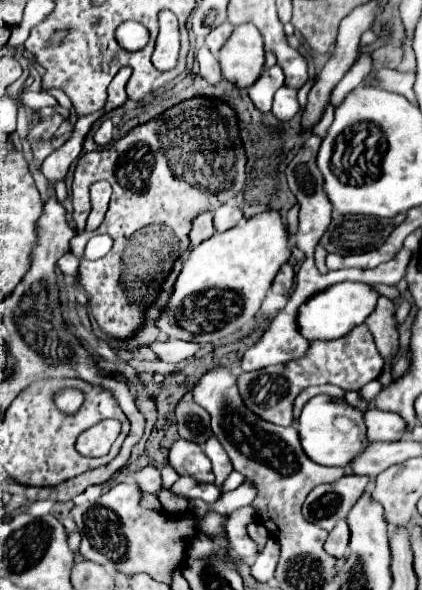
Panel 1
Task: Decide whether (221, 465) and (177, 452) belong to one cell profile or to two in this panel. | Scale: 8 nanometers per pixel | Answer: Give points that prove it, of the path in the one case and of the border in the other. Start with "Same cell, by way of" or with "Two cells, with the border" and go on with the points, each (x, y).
Two cells, with the border (203, 447), (206, 456), (208, 456), (208, 458), (211, 460), (213, 475), (215, 475), (215, 483)

